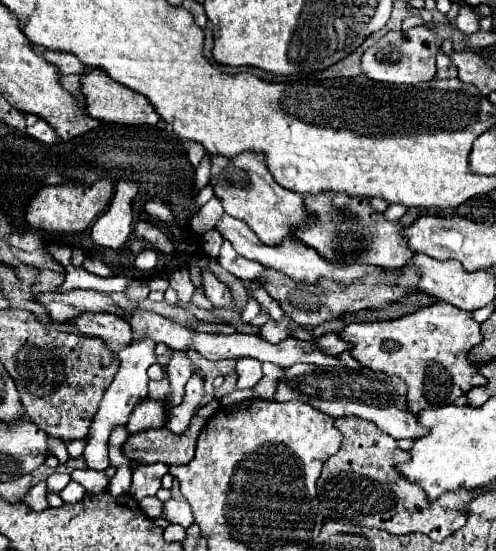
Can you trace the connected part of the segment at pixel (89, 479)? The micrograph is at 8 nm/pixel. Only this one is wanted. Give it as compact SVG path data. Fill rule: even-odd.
M73 470L71 478L75 482L79 482L81 486L85 486L85 490L91 492L91 494L105 492L107 484L109 484L107 474L105 472L95 472L95 470Z

